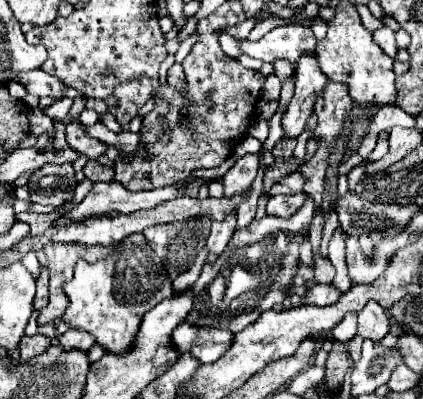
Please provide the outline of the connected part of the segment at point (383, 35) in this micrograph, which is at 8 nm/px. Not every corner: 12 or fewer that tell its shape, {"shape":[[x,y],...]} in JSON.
{"shape":[[382,26],[372,32],[372,38],[390,58],[398,46],[394,30]]}

